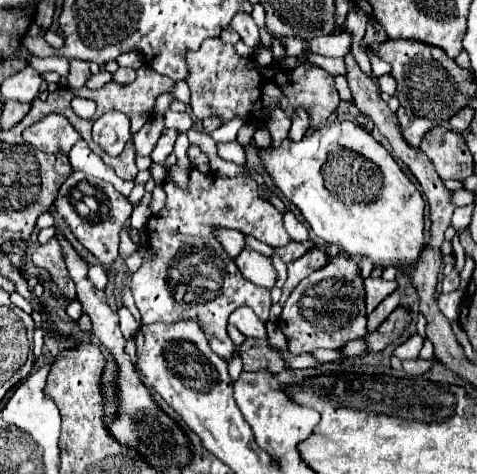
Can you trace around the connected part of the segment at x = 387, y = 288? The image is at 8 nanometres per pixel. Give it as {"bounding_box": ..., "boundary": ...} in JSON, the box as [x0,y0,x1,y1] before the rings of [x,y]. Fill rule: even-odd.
{"bounding_box":[365,279,397,313],"boundary":[[[365,279],[365,305],[367,305],[367,313],[371,313],[381,299],[385,299],[387,295],[391,295],[397,289],[395,281],[385,281],[385,279]]]}

